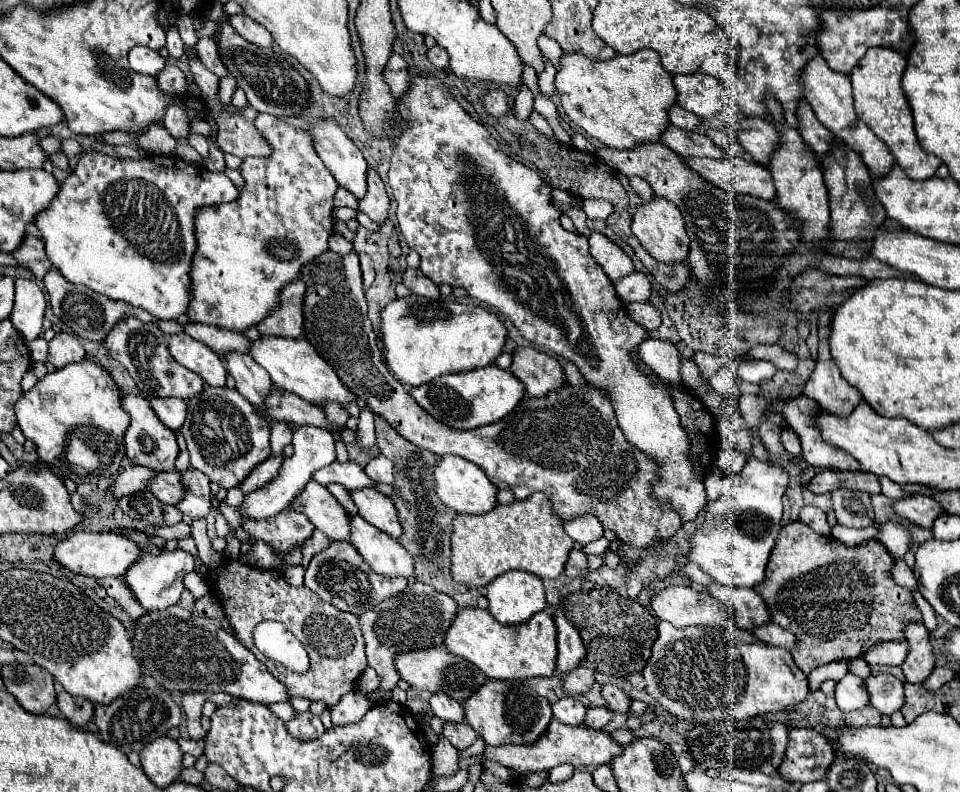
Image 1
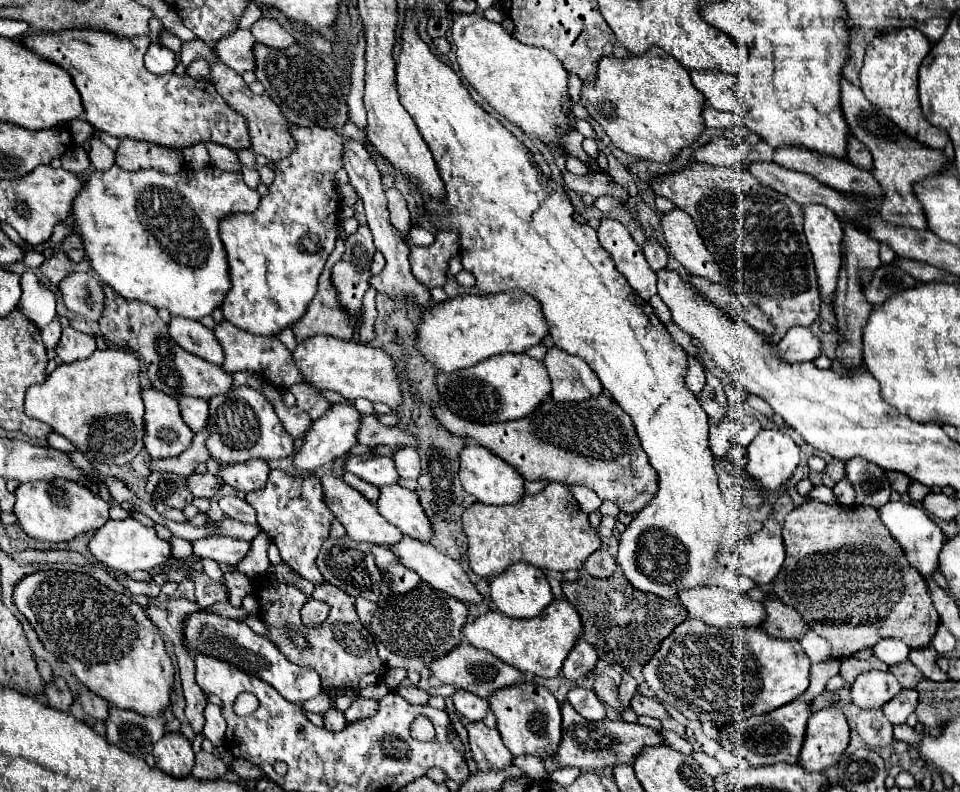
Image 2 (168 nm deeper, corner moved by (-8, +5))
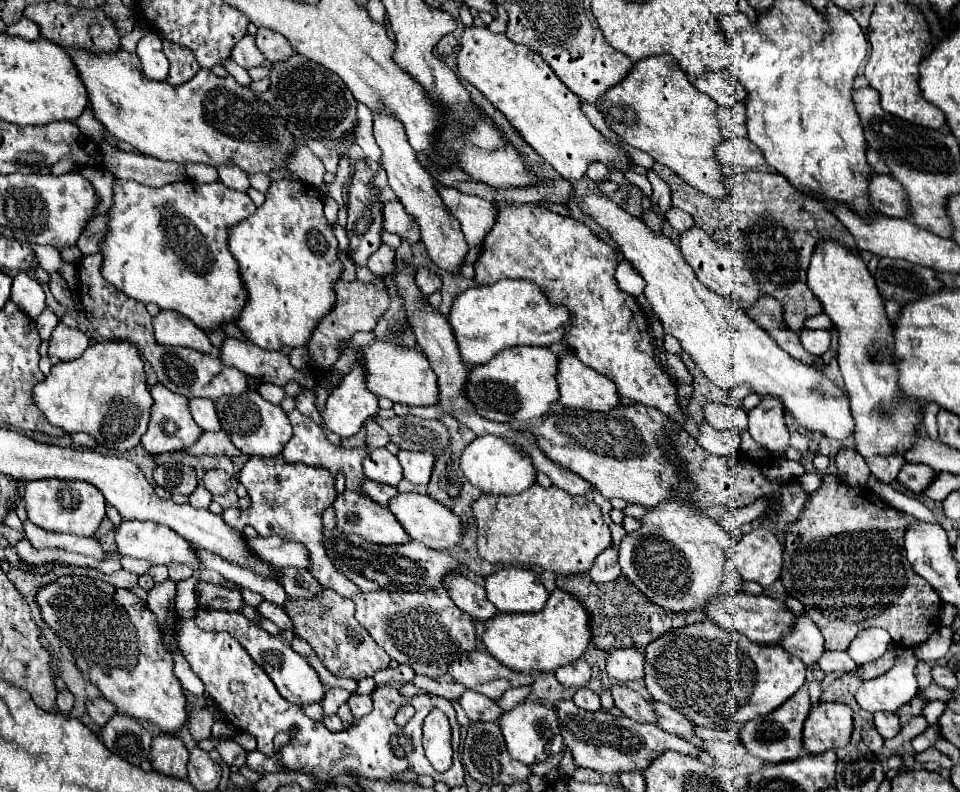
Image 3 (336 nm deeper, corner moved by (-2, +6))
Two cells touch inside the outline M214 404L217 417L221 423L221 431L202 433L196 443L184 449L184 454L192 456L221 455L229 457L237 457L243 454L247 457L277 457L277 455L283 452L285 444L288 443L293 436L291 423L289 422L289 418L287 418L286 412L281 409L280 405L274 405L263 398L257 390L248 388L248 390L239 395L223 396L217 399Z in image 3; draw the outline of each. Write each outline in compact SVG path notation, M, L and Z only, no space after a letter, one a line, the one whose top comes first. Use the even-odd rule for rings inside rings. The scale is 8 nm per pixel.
M248 388L239 395L223 396L215 402L221 430L231 438L233 446L247 457L277 457L293 436L291 423L280 405L274 405L257 390Z
M224 431L219 432L204 432L193 443L191 447L184 449L186 455L200 456L200 455L221 455L229 457L237 457L242 455L233 446L231 438Z

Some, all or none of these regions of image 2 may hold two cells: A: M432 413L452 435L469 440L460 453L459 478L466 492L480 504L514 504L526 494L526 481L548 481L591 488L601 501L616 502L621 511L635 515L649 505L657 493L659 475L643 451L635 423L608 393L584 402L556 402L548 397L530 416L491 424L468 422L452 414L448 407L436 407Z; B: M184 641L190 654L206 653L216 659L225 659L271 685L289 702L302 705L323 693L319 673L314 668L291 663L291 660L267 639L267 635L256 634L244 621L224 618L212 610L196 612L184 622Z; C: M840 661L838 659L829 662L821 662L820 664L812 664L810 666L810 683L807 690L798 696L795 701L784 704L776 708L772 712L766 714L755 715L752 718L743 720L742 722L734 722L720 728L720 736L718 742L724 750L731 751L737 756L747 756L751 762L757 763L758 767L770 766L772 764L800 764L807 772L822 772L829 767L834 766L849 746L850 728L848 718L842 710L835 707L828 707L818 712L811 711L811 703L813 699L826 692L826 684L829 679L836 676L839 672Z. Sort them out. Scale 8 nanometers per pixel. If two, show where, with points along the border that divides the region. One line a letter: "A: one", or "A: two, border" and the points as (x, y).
A: two, border (469, 440), (480, 443), (492, 453), (504, 459), (525, 481)
B: one
C: two, border (812, 712), (805, 726), (804, 740), (800, 748), (798, 762)

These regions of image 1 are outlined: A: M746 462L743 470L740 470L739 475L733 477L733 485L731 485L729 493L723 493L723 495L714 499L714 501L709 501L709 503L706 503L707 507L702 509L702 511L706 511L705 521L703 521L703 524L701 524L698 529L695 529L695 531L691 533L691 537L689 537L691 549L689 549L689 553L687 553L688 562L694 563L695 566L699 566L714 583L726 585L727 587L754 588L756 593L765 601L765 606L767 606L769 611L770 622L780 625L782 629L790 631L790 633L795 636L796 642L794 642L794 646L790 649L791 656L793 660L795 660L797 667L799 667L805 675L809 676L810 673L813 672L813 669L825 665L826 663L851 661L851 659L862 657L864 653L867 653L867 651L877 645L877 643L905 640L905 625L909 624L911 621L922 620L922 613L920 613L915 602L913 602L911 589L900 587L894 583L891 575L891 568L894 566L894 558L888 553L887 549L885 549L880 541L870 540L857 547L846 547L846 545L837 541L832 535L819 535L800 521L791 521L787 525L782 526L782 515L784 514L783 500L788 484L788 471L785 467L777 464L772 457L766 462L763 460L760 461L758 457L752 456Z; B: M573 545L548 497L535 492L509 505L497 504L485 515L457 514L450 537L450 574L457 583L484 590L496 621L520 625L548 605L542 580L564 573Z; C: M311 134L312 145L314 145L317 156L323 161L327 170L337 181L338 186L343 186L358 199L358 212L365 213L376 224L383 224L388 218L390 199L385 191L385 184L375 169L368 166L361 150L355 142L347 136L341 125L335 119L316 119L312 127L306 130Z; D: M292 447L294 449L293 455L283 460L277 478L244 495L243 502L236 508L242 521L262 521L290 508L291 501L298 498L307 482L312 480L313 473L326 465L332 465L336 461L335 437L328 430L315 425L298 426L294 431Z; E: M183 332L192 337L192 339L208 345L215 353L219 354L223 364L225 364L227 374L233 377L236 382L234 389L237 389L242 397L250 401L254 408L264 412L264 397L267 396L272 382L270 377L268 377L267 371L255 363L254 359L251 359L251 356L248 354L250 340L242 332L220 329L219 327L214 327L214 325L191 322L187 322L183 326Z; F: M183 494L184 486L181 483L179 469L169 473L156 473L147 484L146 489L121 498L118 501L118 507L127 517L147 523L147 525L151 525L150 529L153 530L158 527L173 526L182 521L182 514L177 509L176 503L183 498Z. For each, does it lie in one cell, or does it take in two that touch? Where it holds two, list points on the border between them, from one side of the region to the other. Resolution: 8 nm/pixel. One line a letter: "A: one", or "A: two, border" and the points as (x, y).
A: two, border (782, 526), (778, 531), (776, 541), (767, 559), (764, 578), (754, 588)
B: two, border (542, 579), (526, 570), (507, 570), (499, 574), (484, 589)
C: two, border (369, 167), (365, 174), (366, 190), (364, 195), (358, 200)
D: one
E: two, border (247, 354), (231, 350), (226, 351), (220, 356)
F: two, border (146, 489), (162, 502), (175, 505)

